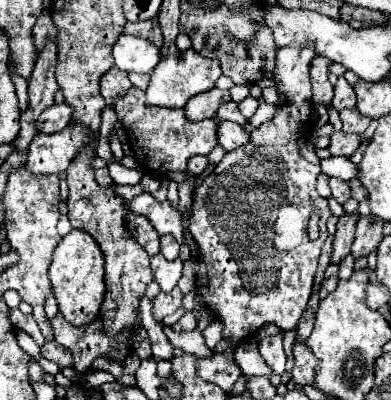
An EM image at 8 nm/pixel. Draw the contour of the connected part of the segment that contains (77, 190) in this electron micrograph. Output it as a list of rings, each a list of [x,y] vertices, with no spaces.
[[[86,148],[80,152],[80,156],[74,158],[74,162],[68,168],[68,218],[74,228],[86,230],[92,234],[92,238],[98,242],[98,246],[104,252],[106,260],[106,296],[102,304],[102,316],[106,320],[106,332],[110,336],[116,336],[124,328],[138,330],[138,298],[144,294],[148,282],[152,280],[148,254],[144,252],[142,244],[132,236],[132,232],[126,226],[126,204],[124,198],[118,196],[112,188],[100,188],[94,178],[92,160],[96,158],[96,152],[92,148]]]

